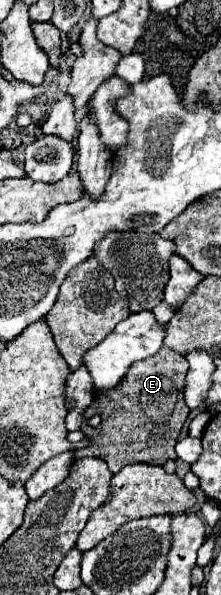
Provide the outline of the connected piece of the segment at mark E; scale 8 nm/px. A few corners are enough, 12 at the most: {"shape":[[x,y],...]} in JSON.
{"shape":[[162,347],[94,391],[74,459],[164,465],[190,413],[184,355]]}

